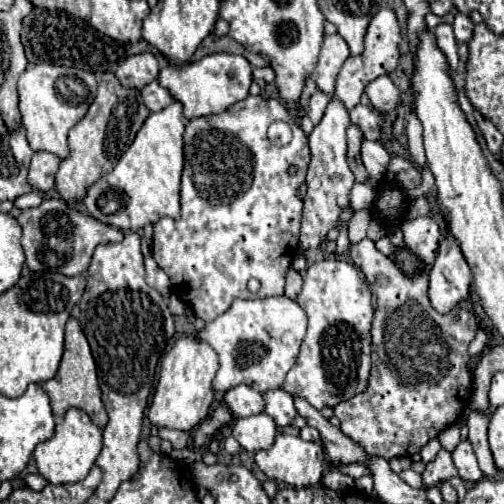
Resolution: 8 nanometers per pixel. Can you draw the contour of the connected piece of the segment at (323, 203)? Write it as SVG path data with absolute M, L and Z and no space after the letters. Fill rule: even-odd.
M333 99L319 125L315 125L313 133L309 135L309 147L311 147L311 163L307 171L307 193L305 193L305 207L301 217L301 237L299 237L299 249L307 251L311 247L319 247L327 233L339 223L341 211L349 207L349 195L351 187L355 183L355 175L351 173L345 153L347 153L347 137L345 131L351 125L349 109Z

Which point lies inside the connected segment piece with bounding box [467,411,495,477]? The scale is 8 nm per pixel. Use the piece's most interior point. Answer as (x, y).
(477, 422)

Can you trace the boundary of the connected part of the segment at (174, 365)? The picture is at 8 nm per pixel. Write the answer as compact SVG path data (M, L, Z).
M181 337L171 351L165 353L159 371L159 383L149 407L149 421L153 427L193 431L209 413L213 403L211 381L217 373L217 353L207 343L197 343L193 337Z

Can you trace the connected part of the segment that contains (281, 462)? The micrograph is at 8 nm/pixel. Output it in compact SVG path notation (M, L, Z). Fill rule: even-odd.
M279 433L275 437L275 443L269 449L255 453L255 463L273 481L285 483L289 487L311 487L311 485L317 485L323 477L325 453L323 453L323 447L313 441L303 441L301 437Z

